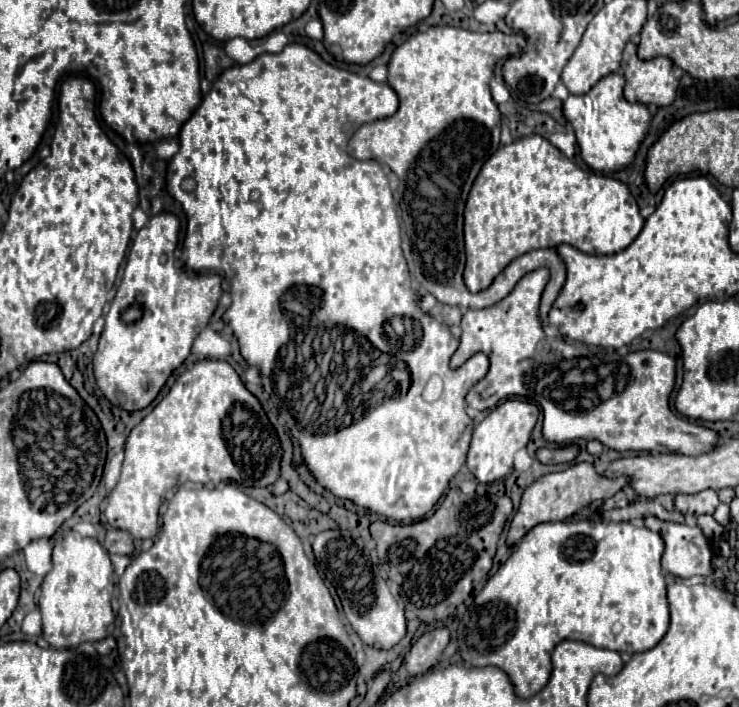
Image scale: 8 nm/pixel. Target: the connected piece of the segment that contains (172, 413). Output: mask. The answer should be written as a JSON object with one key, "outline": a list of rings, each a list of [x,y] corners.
{"outline":[[[199,361],[193,369],[177,377],[163,401],[137,425],[125,443],[125,461],[117,487],[107,497],[105,515],[115,529],[127,529],[135,539],[153,539],[159,531],[159,507],[167,491],[177,487],[179,477],[189,473],[193,483],[235,481],[245,487],[269,487],[281,475],[283,449],[275,427],[263,411],[259,399],[243,385],[237,371],[227,361]]]}

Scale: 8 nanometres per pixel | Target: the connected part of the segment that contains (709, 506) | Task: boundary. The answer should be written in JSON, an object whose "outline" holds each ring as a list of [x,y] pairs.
{"outline":[[[705,489],[699,493],[689,493],[689,495],[677,495],[675,497],[675,509],[681,511],[683,515],[701,515],[701,513],[715,513],[715,503],[717,493],[713,489]]]}

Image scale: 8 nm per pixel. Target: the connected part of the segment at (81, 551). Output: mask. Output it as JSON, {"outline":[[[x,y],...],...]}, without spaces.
{"outline":[[[71,531],[53,547],[53,569],[41,585],[39,609],[43,617],[43,639],[55,647],[77,647],[81,643],[95,643],[105,639],[115,629],[111,609],[113,593],[113,565],[107,549],[91,537],[81,537]]]}

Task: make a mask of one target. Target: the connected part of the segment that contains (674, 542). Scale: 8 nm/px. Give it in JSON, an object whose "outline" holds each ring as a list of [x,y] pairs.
{"outline":[[[653,515],[645,517],[645,525],[651,531],[657,531],[665,541],[665,553],[661,559],[665,571],[681,579],[689,579],[693,575],[705,577],[711,573],[713,545],[703,537],[699,527],[661,521]]]}

